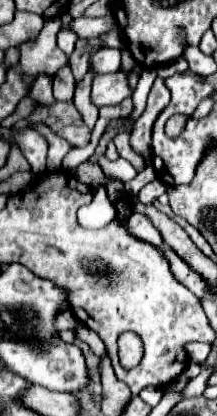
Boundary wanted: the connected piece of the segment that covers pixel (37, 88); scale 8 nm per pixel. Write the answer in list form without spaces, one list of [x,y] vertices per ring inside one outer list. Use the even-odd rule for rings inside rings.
[[[41,75],[37,77],[37,81],[33,81],[33,89],[31,89],[31,99],[35,103],[41,103],[41,105],[53,105],[55,99],[53,99],[53,93],[51,93],[51,83],[53,79],[49,75]]]

